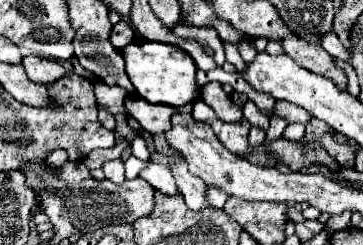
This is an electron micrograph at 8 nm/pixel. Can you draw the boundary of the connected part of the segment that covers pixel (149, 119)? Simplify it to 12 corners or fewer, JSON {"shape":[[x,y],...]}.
{"shape":[[141,97],[125,103],[131,117],[149,133],[167,133],[175,113],[191,105],[149,105]]}

